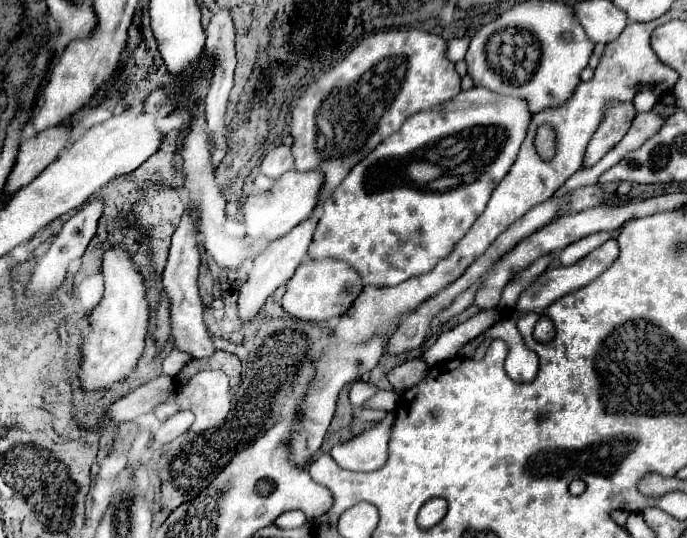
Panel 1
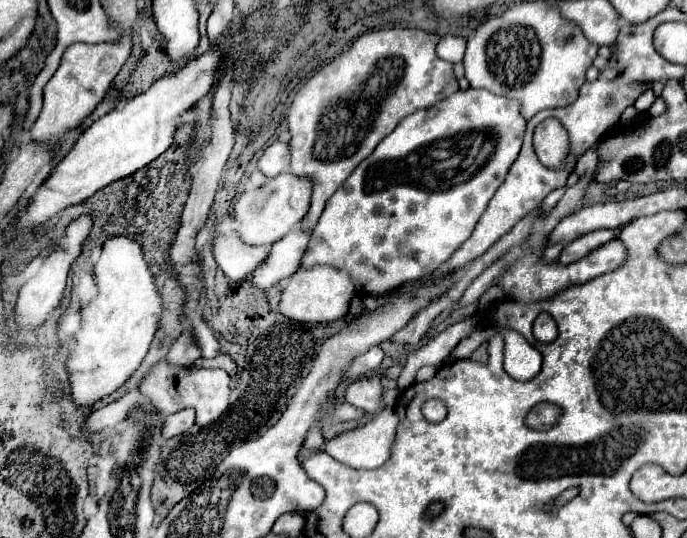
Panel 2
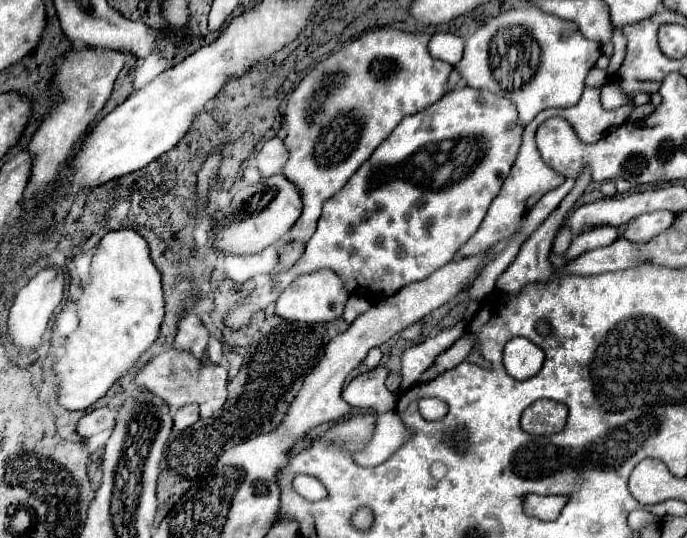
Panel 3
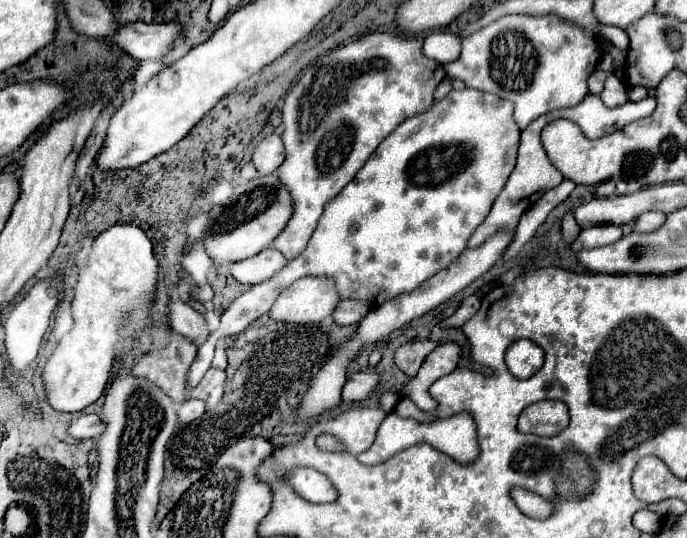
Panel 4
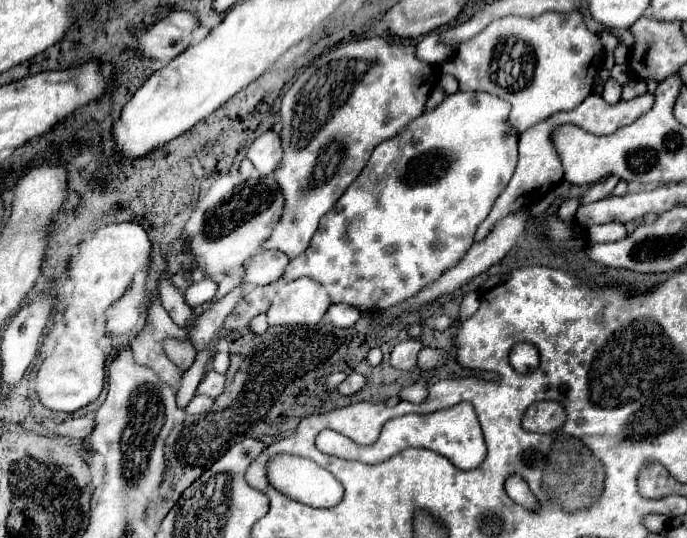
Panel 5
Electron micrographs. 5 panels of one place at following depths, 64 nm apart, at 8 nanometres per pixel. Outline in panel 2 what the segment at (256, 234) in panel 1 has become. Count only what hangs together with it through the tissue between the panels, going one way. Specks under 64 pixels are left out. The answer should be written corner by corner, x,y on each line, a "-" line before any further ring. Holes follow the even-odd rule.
284,172
276,178
270,178
264,186
256,190
248,190
236,196
232,202
232,218
236,220
236,234
248,246
270,246
284,238
290,230
294,230
310,206
310,182
298,178
290,172

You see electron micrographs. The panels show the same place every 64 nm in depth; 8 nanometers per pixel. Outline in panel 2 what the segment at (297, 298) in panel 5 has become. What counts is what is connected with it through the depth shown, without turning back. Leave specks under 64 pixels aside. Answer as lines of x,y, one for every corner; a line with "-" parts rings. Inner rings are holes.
314,266
308,270
300,268
288,280
288,286
280,296
278,312
298,322
332,322
332,320
340,320
348,312
354,294
356,294
354,284
350,276
342,270
336,270
332,266

